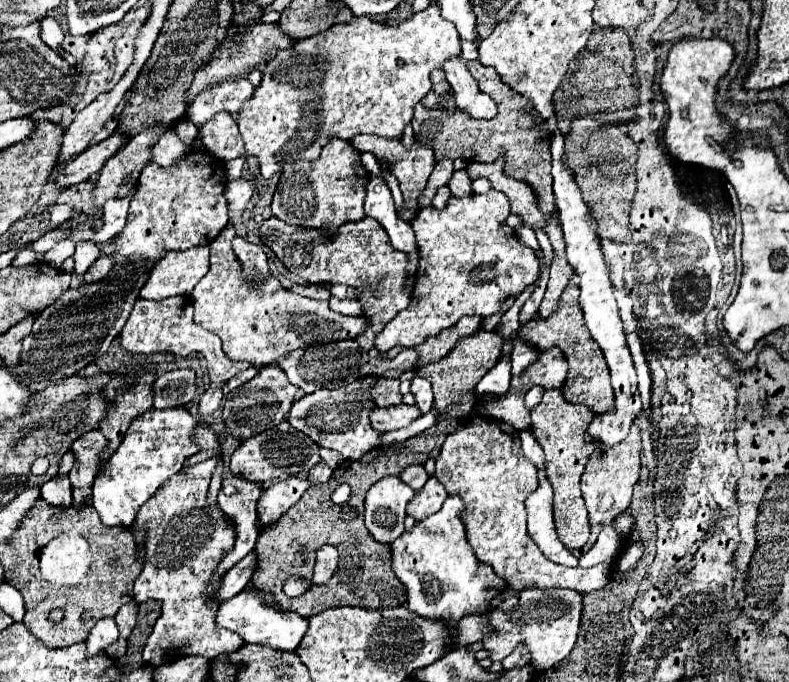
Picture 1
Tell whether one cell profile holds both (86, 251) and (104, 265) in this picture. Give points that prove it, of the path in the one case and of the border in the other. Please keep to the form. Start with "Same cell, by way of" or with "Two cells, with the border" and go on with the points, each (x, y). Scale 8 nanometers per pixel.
Two cells, with the border (82, 278), (85, 276), (85, 273), (88, 273), (89, 269), (92, 268), (94, 264), (96, 264), (97, 259), (102, 254)

